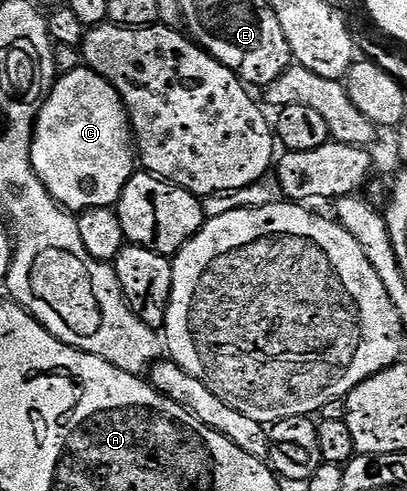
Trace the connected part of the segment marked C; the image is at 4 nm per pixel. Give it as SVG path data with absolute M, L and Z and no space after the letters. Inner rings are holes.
M79 66L73 72L68 72L56 85L51 85L50 91L45 95L34 119L34 127L32 129L32 165L38 174L38 178L46 186L48 193L56 199L57 204L61 208L73 213L81 214L90 211L92 208L109 208L119 201L122 190L126 186L126 182L134 174L132 168L132 160L134 164L134 133L132 125L128 123L128 110L124 107L124 98L118 90L114 90L114 86L108 80L102 79L96 72L87 66Z

